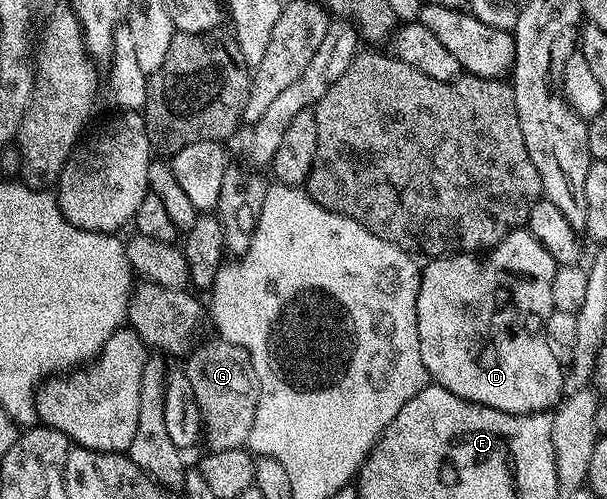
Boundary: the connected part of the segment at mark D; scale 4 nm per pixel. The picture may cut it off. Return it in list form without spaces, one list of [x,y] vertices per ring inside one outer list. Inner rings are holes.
[[[526,227],[516,228],[496,248],[483,255],[448,254],[428,259],[421,268],[417,294],[417,338],[421,342],[421,362],[425,362],[428,377],[445,390],[457,394],[457,398],[481,406],[489,406],[493,410],[501,410],[509,414],[533,414],[554,409],[565,392],[564,365],[559,364],[557,358],[553,358],[547,341],[547,320],[555,311],[553,278],[556,267],[553,254],[549,254],[549,250],[545,250],[545,246],[541,246],[541,242],[537,242],[537,238],[533,238],[533,234],[527,231]]]

